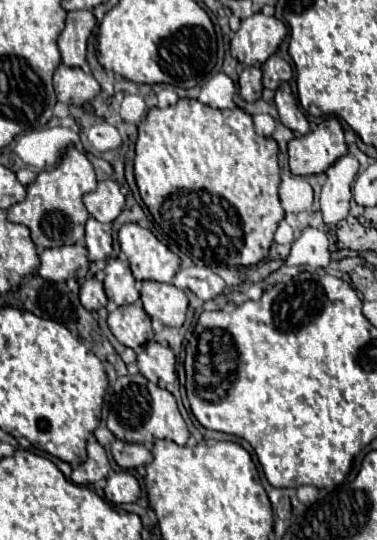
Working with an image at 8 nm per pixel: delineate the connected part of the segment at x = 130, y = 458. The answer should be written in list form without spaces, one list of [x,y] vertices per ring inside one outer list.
[[[115,441],[111,445],[111,453],[115,463],[123,469],[135,469],[139,465],[147,465],[149,461],[153,461],[151,451],[147,451],[143,445],[137,445],[137,443]]]

